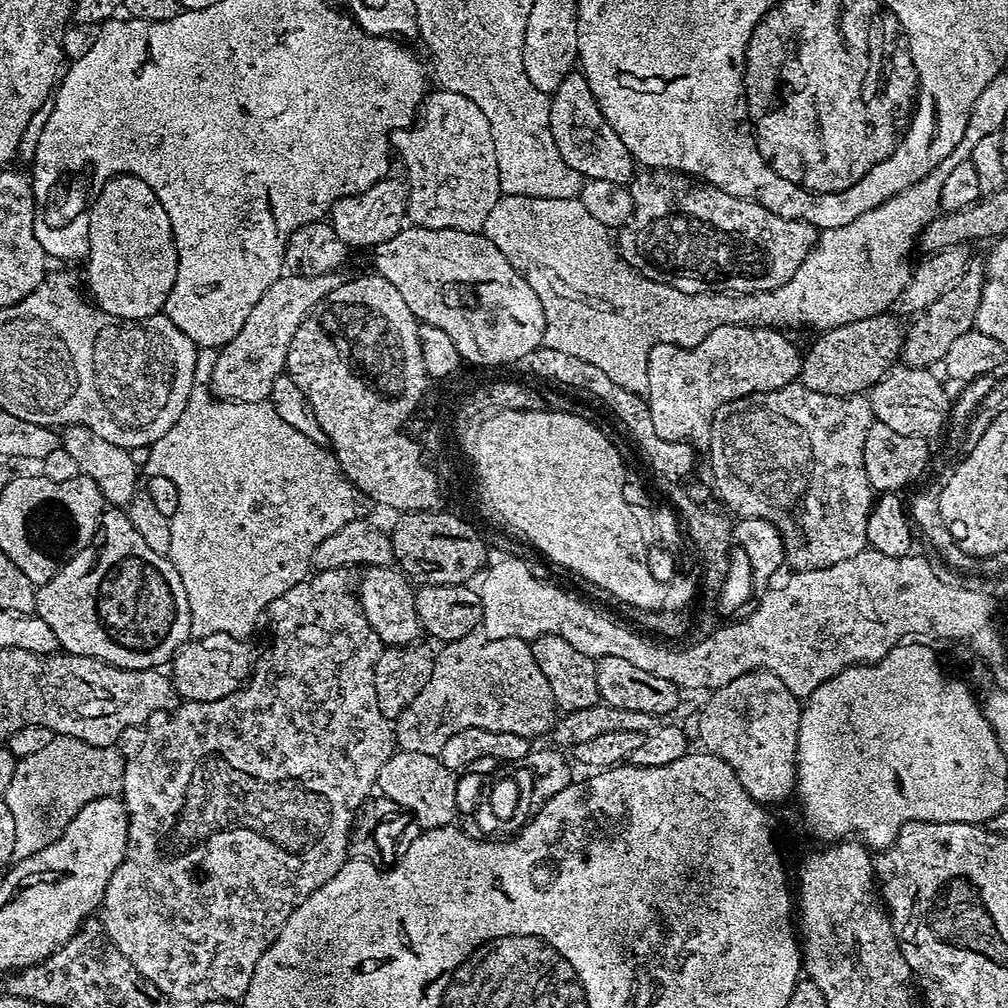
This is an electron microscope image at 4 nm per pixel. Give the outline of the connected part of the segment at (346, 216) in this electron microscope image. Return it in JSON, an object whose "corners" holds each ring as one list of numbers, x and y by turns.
{"corners":[[387,176,366,191,339,199,329,212,328,223,346,248,371,249,400,232,407,219,407,204,407,181]]}

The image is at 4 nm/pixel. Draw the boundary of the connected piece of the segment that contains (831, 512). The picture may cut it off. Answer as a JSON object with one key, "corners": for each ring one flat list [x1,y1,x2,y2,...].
{"corners":[[793,382,782,386,778,390,769,392,755,392,723,404,714,414,712,425,708,431,706,449,712,459,712,480,716,483,716,492,724,499,723,507,729,513,737,512,737,517,762,518,770,522,782,536,784,547,784,563,792,572,805,572,806,570,822,570,826,566,834,566,838,562,846,562,846,558,854,558,854,554,865,551,868,544,868,531,866,522,874,503,874,489,866,478,864,469,864,446,866,444,866,430,874,422,872,405,867,395,835,396,834,394,818,394,814,390,806,390,806,386]]}

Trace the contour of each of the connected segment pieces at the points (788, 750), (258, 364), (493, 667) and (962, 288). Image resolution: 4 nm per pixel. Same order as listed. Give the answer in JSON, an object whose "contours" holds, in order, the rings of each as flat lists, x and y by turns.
{"contours":[[[763,670,742,674,734,678,734,682,715,689,709,696,712,697,705,702,700,721,696,724,700,731,699,747,711,756,722,758,722,762,734,770,738,782,742,782,746,794,760,804,773,806,782,803,787,796,791,797,796,791,796,747,802,711,801,697,790,694,782,678]],[[333,270,317,276,281,274,268,287,266,294,262,294,262,298,254,302,254,310,250,310,246,322,242,322,242,330,238,330,238,334,234,334,229,344,225,344,215,353,216,360,211,361,210,391,212,395,218,400,233,400,235,404,258,404,267,401,271,397,274,382,279,376,285,375,288,347,298,326,302,326,304,318,312,313,314,306,318,306,318,302,322,302,322,298,326,298,326,294,338,290,338,286,344,284,346,276,342,273,343,271]],[[479,631,466,634,466,638,449,640,443,645,441,652,435,653,434,670,430,674,430,682,422,686,422,694,406,706,406,710,394,721,394,744,399,751,414,754,430,754,439,756,442,746,450,734,458,734,458,730,481,728,506,734,518,734,535,738,551,733,552,725,558,716,556,699,550,694,550,682,546,682,546,674,538,670,534,662,532,645,518,637,482,639]],[[969,263,967,270,960,275,958,282,934,302,925,312,919,313,907,325,904,334,904,344,900,348,900,360,905,368,927,368,939,365,946,358,946,350,950,350,960,335,973,331,976,327,976,315,978,314,978,302,982,300,984,289,984,277,986,268,983,263]]]}

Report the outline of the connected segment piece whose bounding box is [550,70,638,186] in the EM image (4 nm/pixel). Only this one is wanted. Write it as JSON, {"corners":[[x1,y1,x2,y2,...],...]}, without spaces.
{"corners":[[579,70,571,71,562,79,556,92,551,93,550,134,554,138,554,146,558,146,558,154,562,154,562,162,584,180,631,185,638,165,630,150,626,150,622,138,618,138,614,126,606,122,583,72]]}

